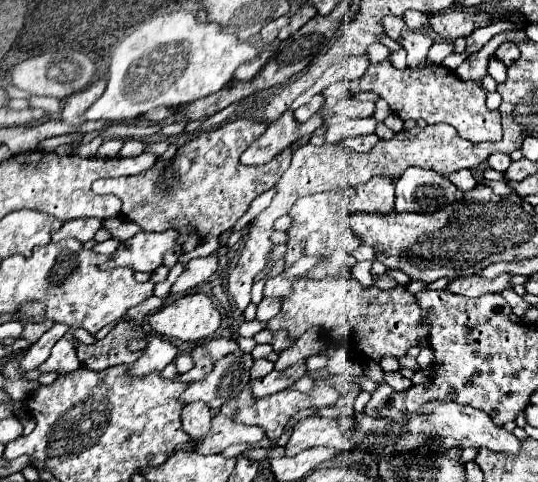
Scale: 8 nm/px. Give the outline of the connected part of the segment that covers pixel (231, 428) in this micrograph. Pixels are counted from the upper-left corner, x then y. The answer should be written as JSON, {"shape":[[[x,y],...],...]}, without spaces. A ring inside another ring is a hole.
{"shape":[[[218,413],[212,419],[210,433],[206,433],[202,443],[198,439],[194,439],[194,451],[202,453],[202,455],[222,453],[232,443],[258,443],[262,437],[264,437],[264,431],[260,427],[240,425],[240,423],[234,423],[232,419],[224,417],[222,413]]]}

